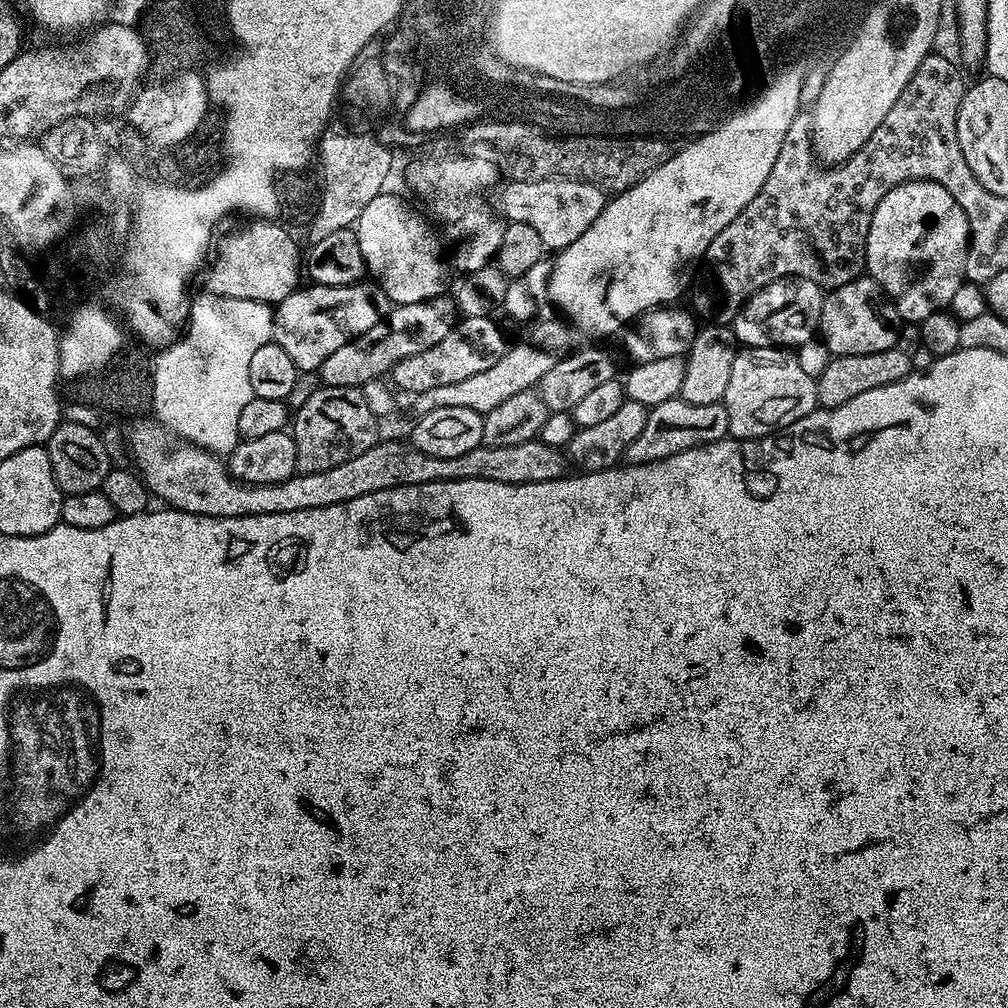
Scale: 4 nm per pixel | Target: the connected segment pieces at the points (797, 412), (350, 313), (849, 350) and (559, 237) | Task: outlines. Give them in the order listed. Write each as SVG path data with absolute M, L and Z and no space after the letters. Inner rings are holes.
M741 347L737 351L734 358L733 371L730 374L730 383L726 386L726 394L723 398L723 406L726 410L728 418L728 436L737 440L759 440L762 436L770 436L774 432L781 432L782 429L788 428L794 422L798 422L798 418L806 418L806 414L810 414L817 408L817 386L816 379L810 374L805 374L802 365L799 364L795 351L786 348L745 348Z
M372 282L346 286L301 286L291 292L272 314L272 339L290 358L301 373L316 372L338 350L354 338L366 334L382 318L380 303L385 303L383 292Z
M867 274L846 286L831 289L824 297L822 318L818 329L825 346L833 356L846 354L878 354L878 350L890 350L900 344L902 321L898 310L882 290L880 283Z
M508 180L505 185L495 189L495 211L502 214L505 221L526 222L548 250L559 250L570 246L570 242L578 242L578 238L590 230L590 222L602 214L606 203L604 189L581 180Z

